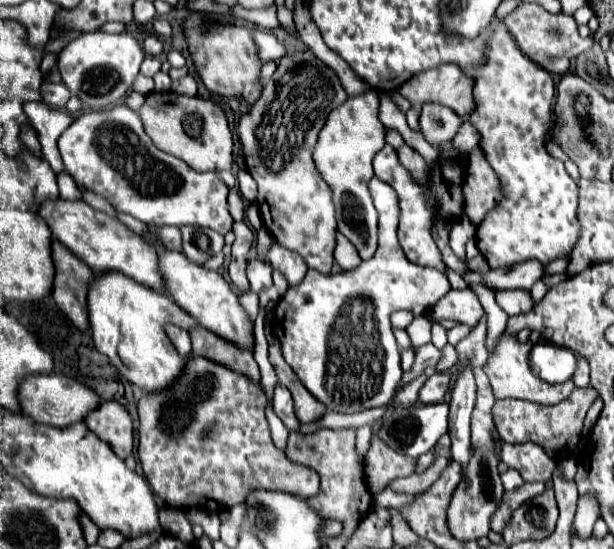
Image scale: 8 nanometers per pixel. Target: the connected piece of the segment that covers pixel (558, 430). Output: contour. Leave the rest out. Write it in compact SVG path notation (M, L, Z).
M576 387L572 395L556 405L536 405L530 401L520 399L500 399L496 401L492 409L492 417L496 423L496 429L500 437L506 443L536 443L540 445L554 461L562 457L566 449L572 449L580 441L582 433L582 421L586 417L586 411L592 407L592 403L598 399L598 391L594 387Z

